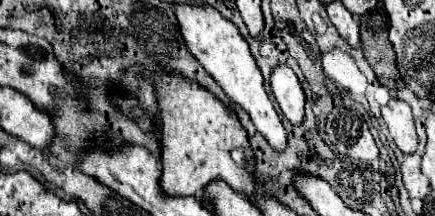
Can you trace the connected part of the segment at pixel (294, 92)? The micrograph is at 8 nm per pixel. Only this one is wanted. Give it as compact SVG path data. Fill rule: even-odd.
M277 66L271 72L271 92L279 102L281 112L291 124L301 124L305 118L305 94L289 66Z

